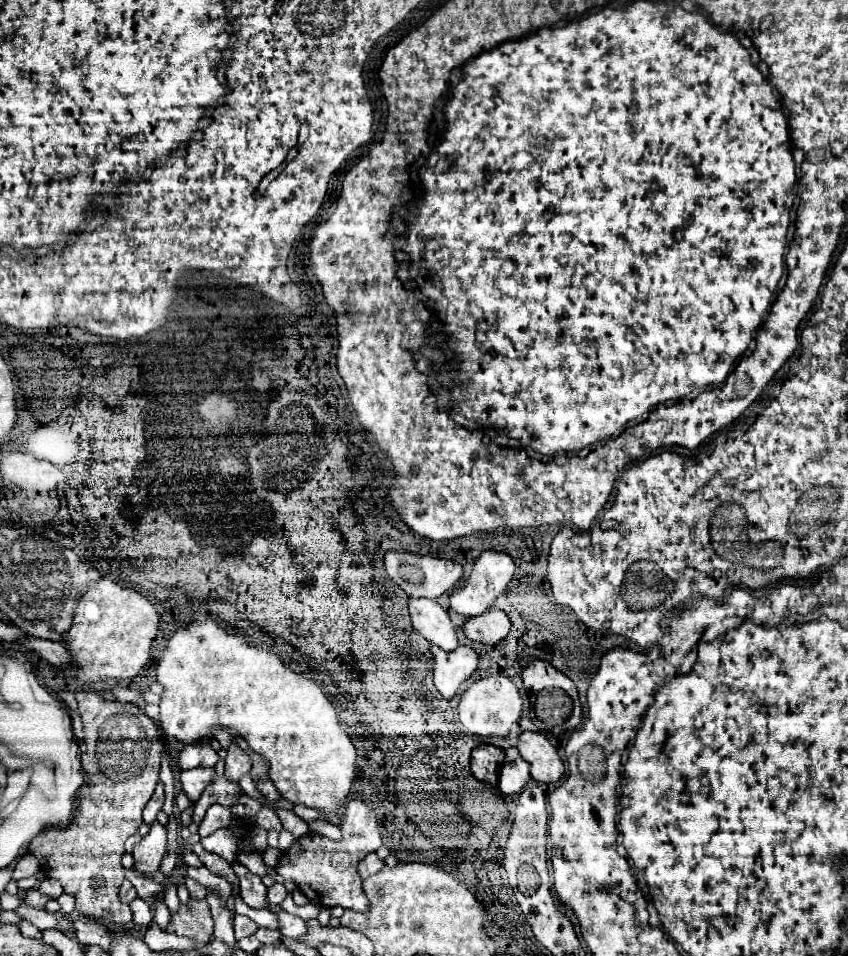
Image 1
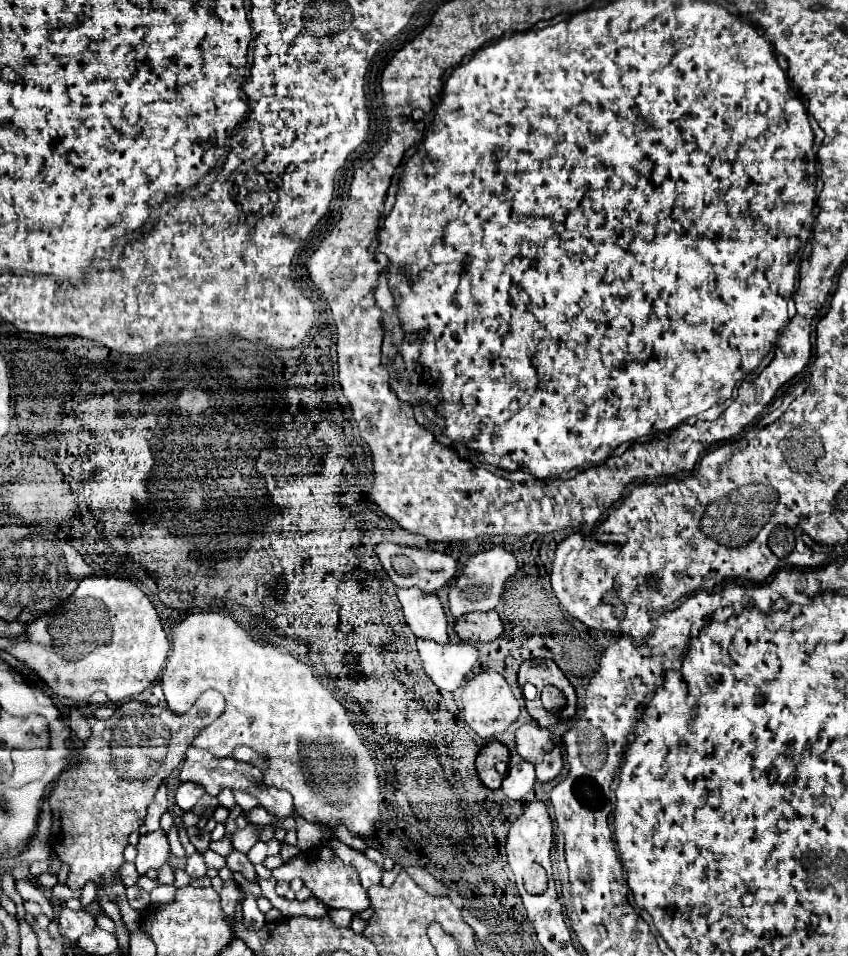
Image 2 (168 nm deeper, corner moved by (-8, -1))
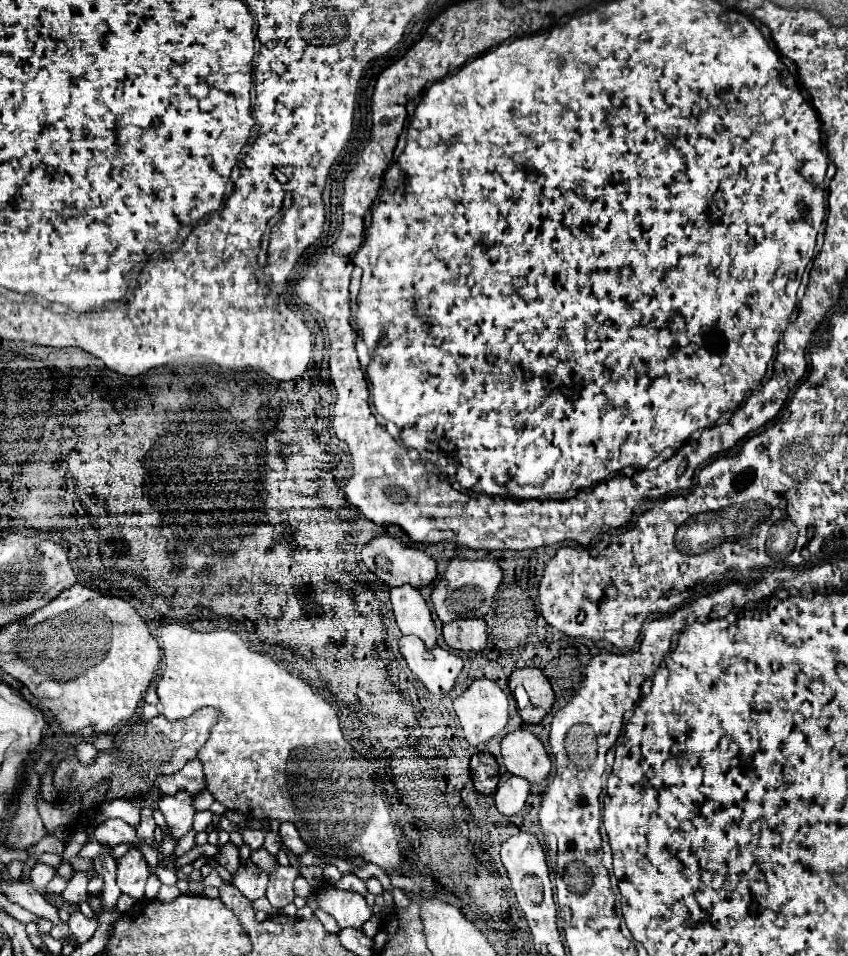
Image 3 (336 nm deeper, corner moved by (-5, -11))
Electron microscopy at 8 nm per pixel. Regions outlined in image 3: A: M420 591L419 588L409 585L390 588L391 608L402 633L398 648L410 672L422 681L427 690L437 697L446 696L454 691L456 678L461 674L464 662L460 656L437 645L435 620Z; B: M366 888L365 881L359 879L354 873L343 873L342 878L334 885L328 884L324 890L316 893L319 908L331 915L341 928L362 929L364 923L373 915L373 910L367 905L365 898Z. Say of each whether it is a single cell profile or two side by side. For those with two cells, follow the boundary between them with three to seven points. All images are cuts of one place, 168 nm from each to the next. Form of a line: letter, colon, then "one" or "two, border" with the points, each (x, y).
A: two, border (402, 636), (413, 634), (429, 646), (436, 645)
B: two, border (334, 885), (344, 890), (359, 892), (364, 896)

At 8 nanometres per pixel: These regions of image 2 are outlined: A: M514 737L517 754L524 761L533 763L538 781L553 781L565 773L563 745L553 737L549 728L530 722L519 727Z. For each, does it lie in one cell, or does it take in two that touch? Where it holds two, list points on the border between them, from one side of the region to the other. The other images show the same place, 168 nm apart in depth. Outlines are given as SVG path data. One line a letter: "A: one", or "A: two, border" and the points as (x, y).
A: one

